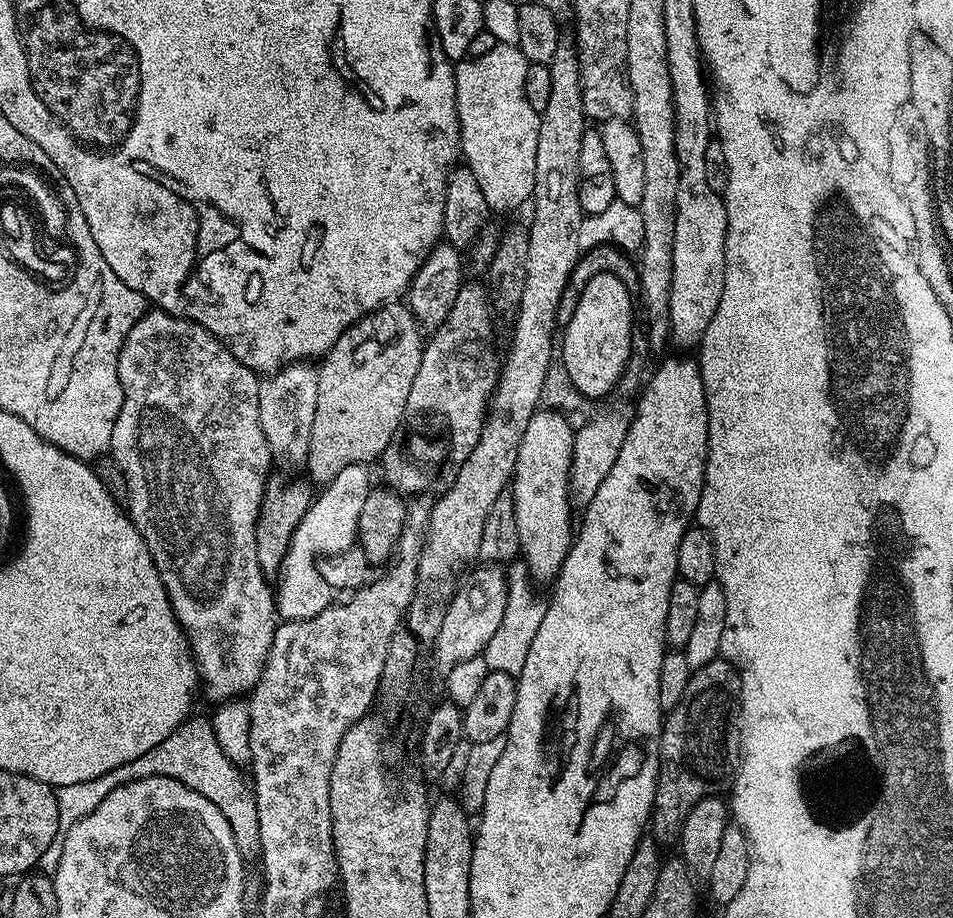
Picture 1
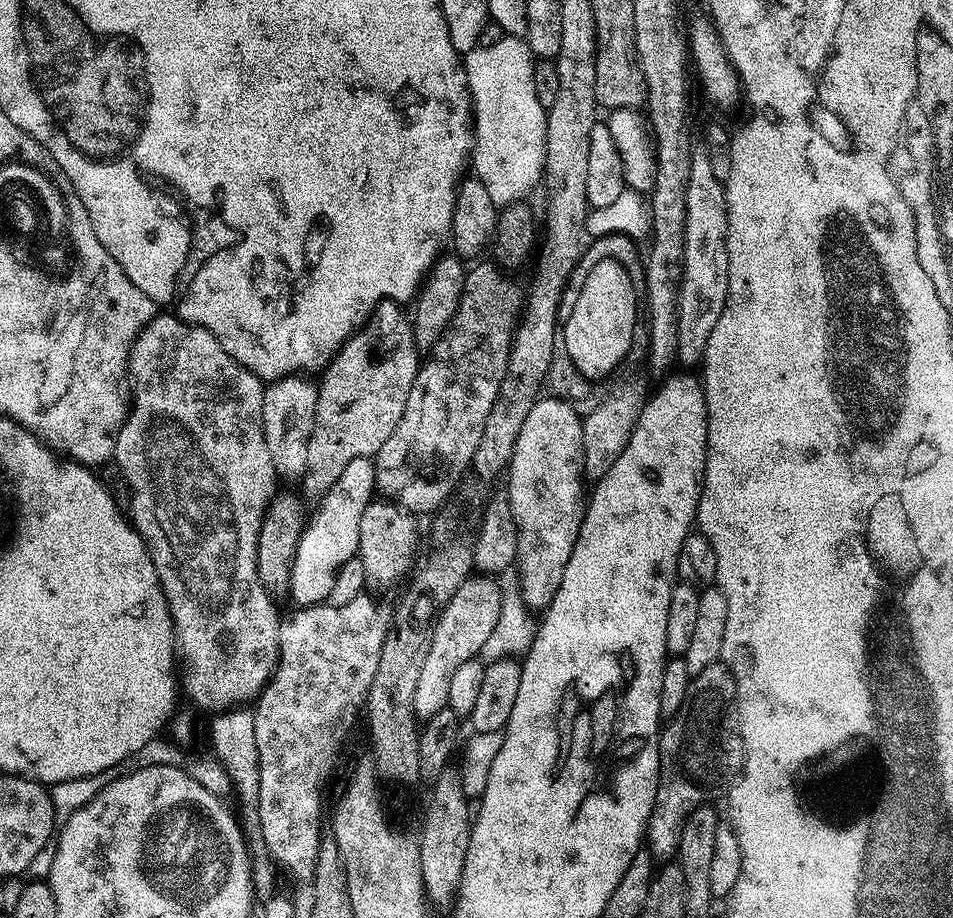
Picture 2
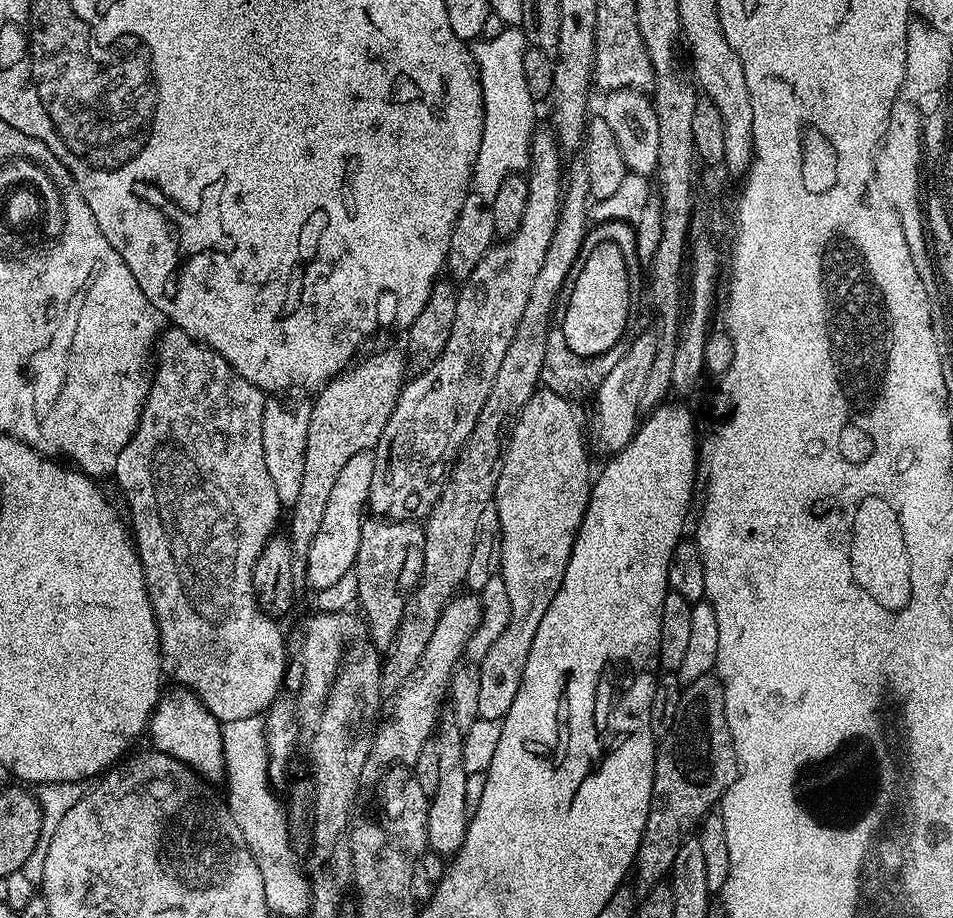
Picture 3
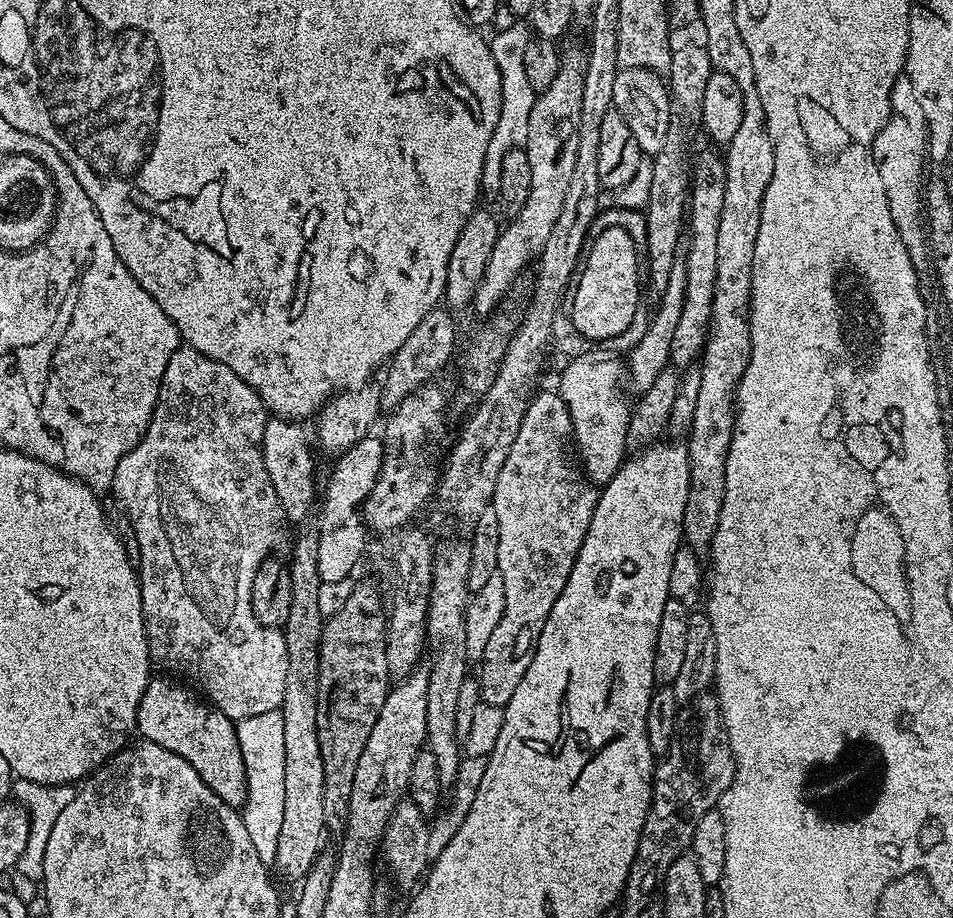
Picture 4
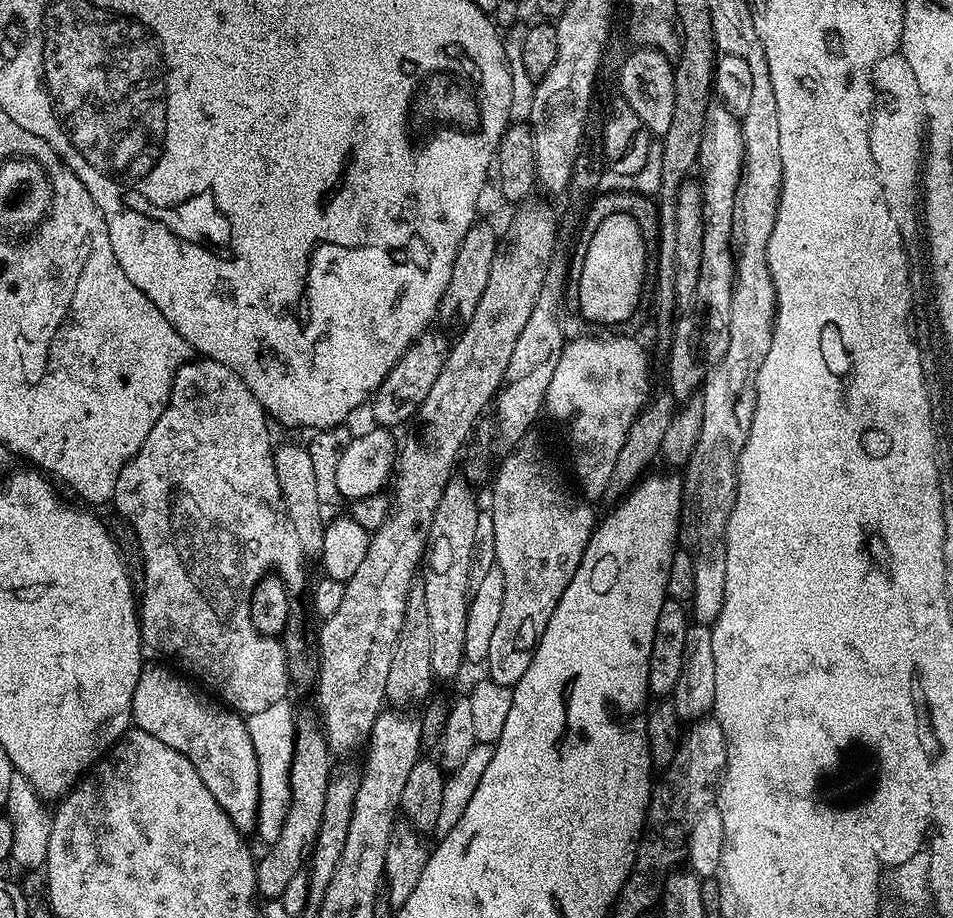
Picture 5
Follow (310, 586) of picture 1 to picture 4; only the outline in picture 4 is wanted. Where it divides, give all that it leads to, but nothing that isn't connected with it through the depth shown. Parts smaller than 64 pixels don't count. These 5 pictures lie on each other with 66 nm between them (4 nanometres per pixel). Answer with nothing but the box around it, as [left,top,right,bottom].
[318,434,386,584]

